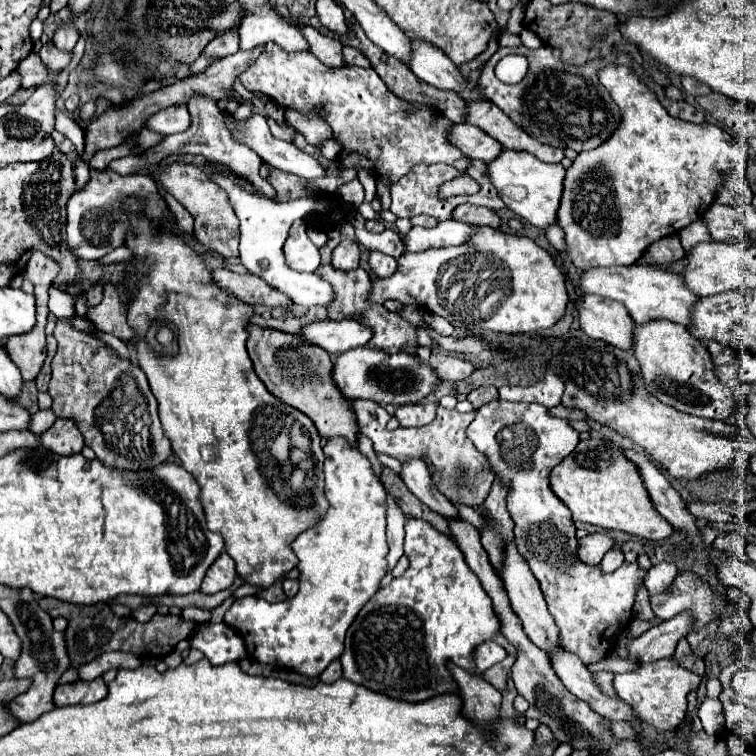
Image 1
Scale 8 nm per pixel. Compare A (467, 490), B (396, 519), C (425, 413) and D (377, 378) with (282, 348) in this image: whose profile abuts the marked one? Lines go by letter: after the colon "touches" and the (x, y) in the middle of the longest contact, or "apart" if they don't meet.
A: touches (354, 416)
B: apart
C: apart
D: touches (334, 382)

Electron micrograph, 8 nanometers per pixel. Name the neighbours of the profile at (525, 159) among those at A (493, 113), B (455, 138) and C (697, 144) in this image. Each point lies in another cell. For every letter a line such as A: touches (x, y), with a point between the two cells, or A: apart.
A: touches (532, 155)
B: touches (495, 157)
C: touches (560, 196)

